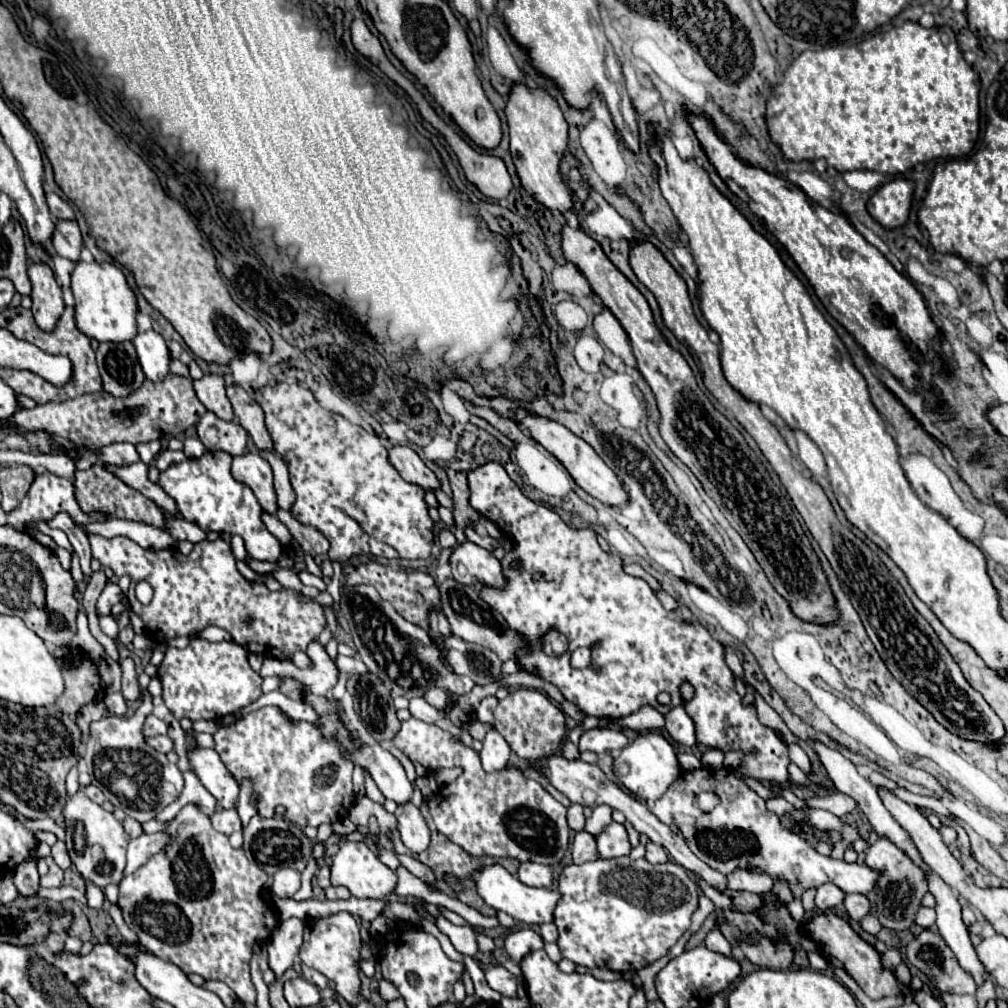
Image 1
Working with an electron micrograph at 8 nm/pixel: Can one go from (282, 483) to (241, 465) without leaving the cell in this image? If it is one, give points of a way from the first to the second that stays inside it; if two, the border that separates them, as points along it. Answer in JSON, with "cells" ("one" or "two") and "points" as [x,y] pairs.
{"cells":"two","points":[[249,451],[253,452],[254,454],[260,454],[260,456],[263,456],[270,463],[273,472],[274,486],[277,492],[277,501],[281,509]]}

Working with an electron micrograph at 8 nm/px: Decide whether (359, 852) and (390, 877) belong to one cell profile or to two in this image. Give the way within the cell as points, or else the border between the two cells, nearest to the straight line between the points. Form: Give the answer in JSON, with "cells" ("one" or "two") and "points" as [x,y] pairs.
{"cells":"one","points":[[371,876]]}

